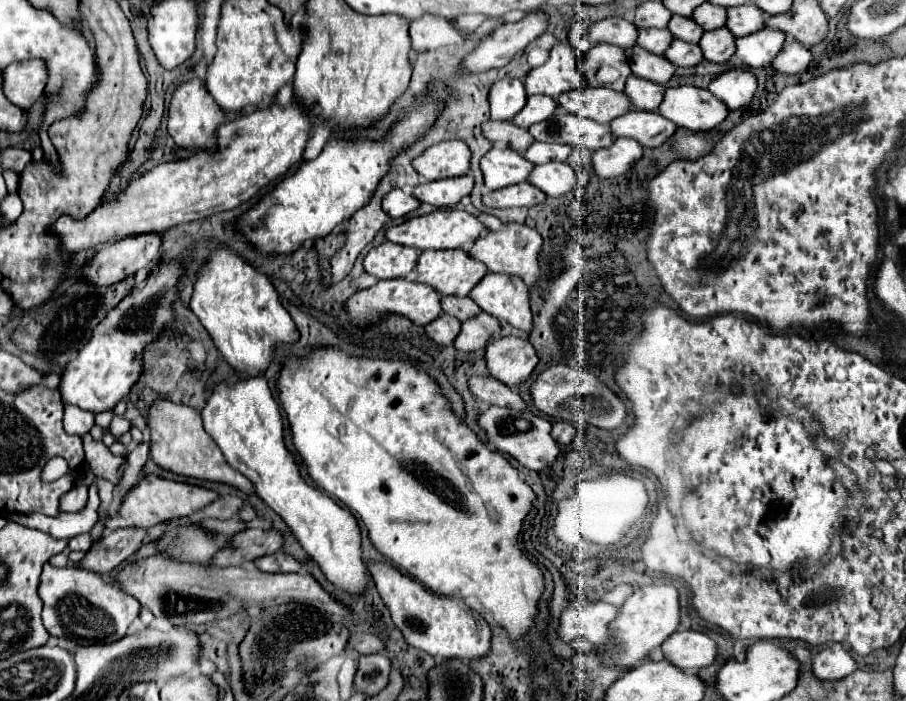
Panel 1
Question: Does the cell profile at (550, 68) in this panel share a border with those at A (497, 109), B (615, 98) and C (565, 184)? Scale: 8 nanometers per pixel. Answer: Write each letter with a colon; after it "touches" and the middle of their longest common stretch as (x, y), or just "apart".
A: touches (525, 86)
B: touches (562, 93)
C: apart

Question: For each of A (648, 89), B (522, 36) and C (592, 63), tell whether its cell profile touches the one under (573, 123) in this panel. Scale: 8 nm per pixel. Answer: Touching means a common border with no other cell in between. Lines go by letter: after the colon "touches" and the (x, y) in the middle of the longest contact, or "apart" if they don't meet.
A: apart
B: apart
C: apart

